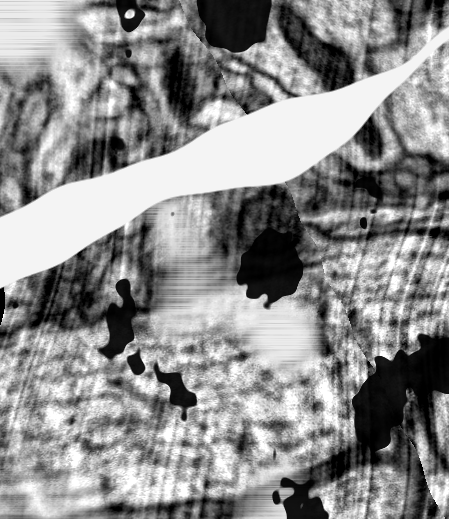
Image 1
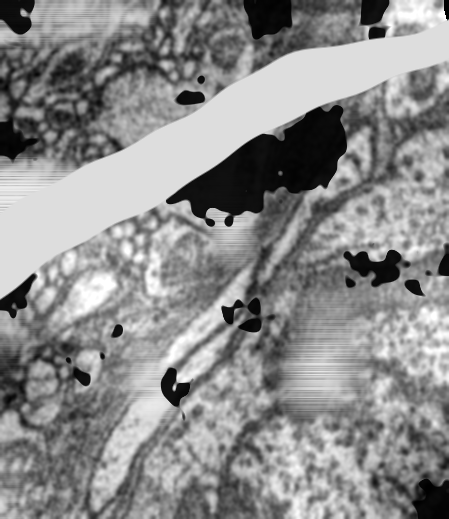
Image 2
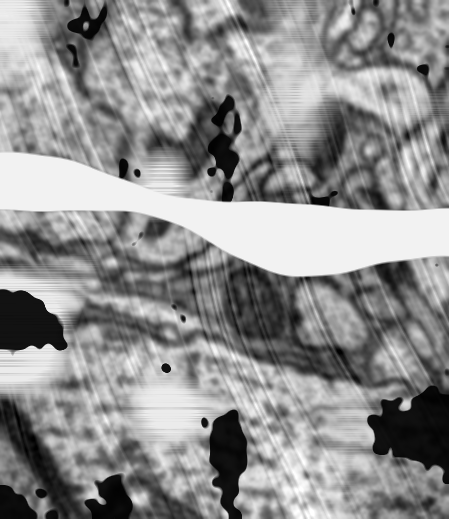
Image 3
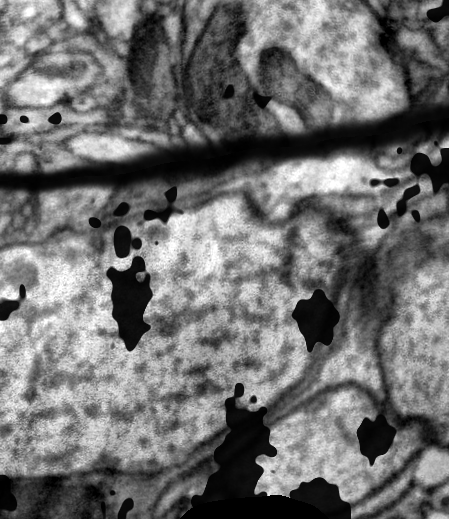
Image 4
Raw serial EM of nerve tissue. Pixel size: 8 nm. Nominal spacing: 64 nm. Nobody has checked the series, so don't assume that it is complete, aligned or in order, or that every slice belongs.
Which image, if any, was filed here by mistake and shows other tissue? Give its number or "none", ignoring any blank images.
2

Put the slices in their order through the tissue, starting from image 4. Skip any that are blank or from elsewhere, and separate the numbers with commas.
4, 3, 1

